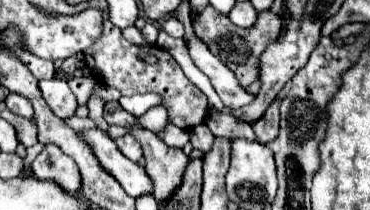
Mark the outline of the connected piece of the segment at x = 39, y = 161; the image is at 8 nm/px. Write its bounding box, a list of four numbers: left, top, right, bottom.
[30,146,80,194]

